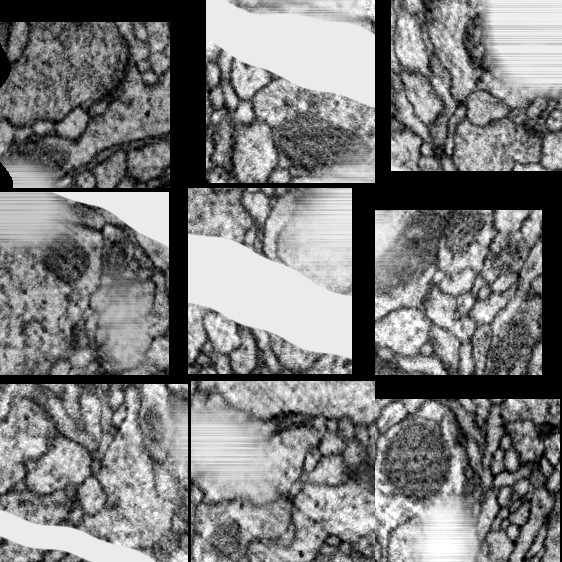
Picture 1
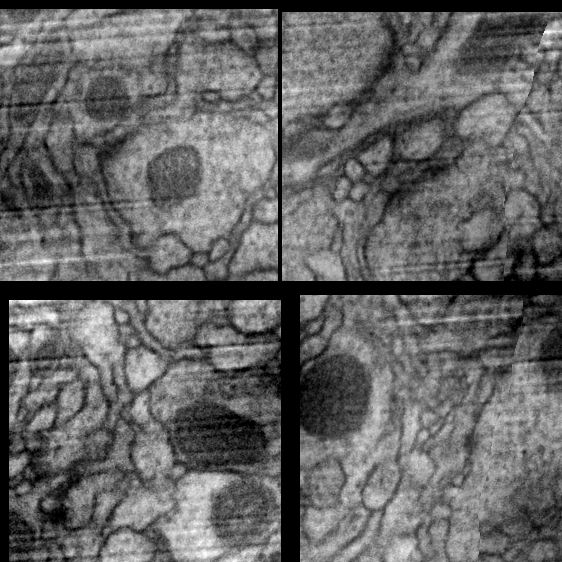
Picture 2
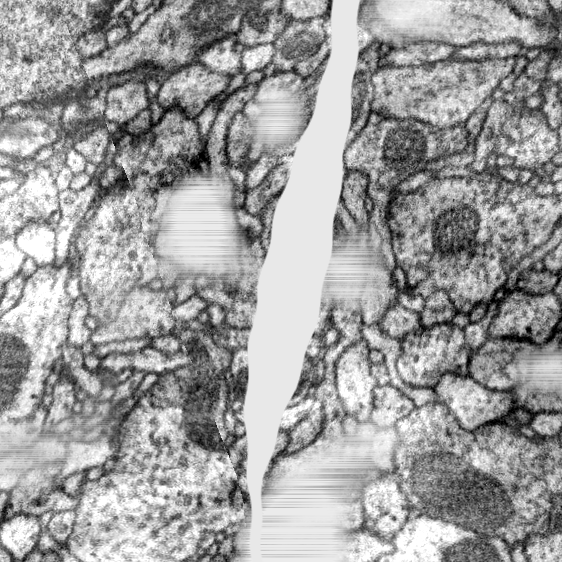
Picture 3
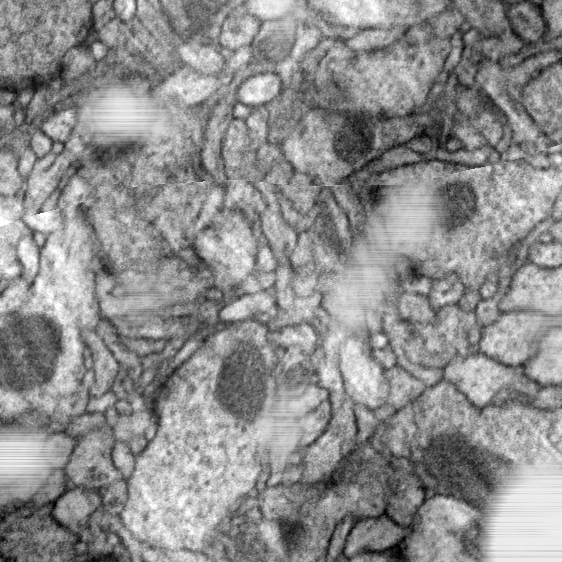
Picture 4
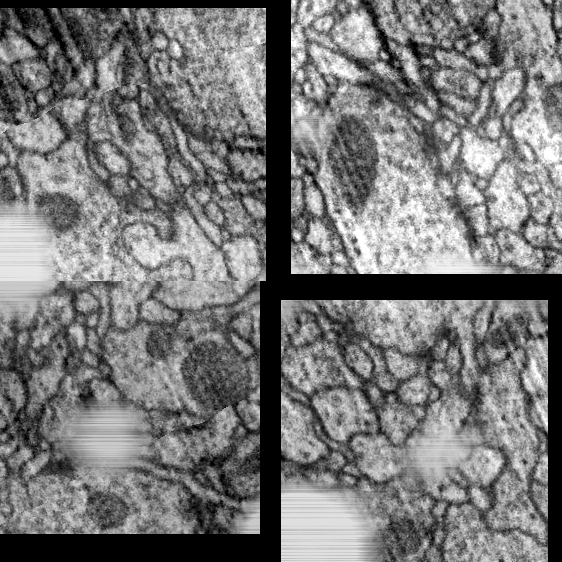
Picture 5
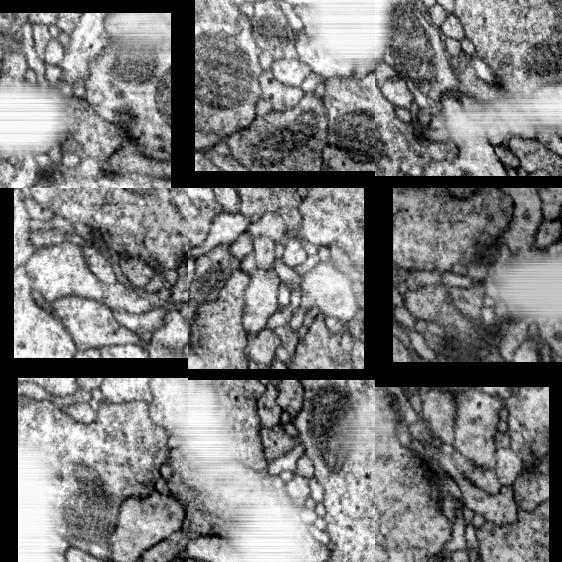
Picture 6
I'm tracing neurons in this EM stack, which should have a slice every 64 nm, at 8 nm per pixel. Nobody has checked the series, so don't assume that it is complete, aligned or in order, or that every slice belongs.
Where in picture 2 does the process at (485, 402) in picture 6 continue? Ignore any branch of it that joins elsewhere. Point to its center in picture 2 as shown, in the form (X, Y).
(404, 515)

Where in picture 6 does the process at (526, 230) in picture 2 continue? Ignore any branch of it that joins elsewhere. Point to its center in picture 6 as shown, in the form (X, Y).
(325, 288)

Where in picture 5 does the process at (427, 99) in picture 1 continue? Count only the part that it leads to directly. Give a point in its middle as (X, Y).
(415, 391)

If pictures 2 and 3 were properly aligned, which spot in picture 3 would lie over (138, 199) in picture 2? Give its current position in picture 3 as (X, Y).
(419, 253)

